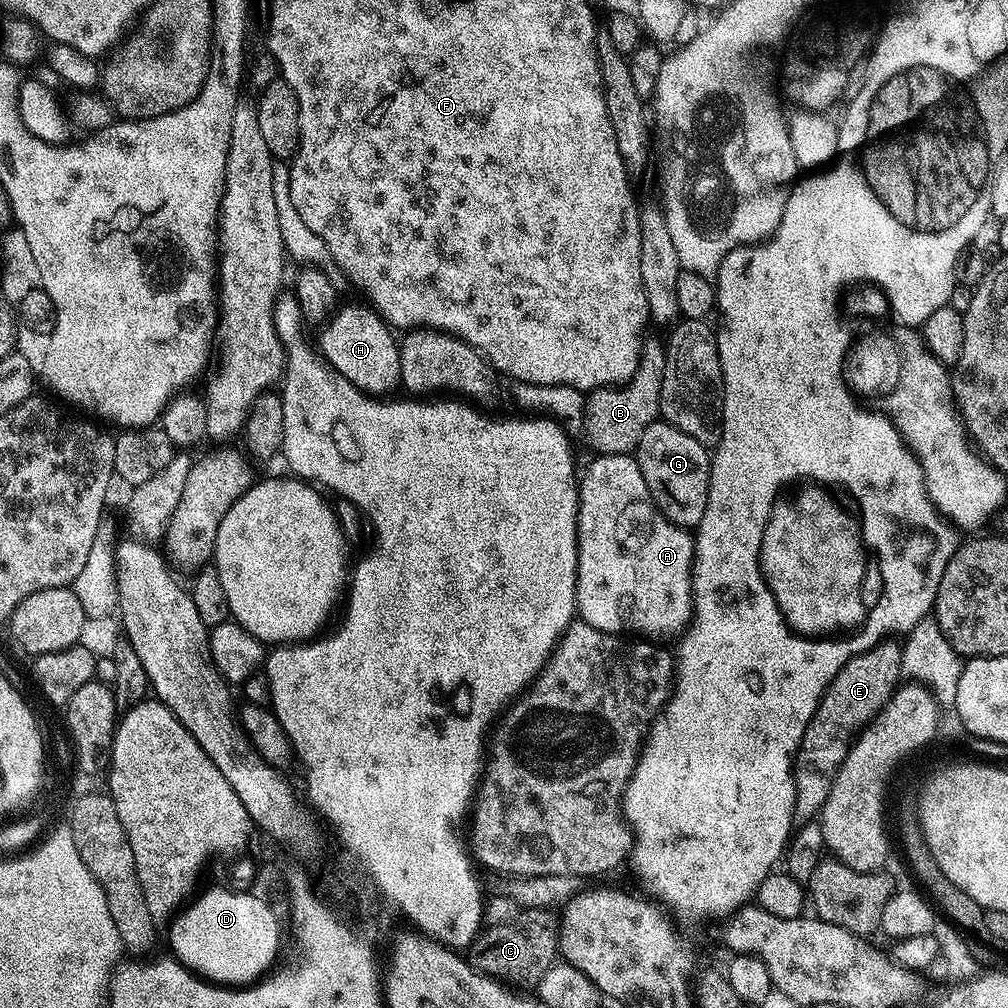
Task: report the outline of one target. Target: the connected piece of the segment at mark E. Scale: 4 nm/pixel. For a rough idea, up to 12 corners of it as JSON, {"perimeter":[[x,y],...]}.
{"perimeter":[[899,639],[850,657],[792,762],[797,817],[815,817],[860,729],[901,683]]}

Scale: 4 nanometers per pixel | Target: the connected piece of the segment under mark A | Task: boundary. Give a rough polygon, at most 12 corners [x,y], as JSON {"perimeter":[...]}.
{"perimeter":[[635,455],[578,480],[576,611],[675,641],[694,620],[694,536]]}

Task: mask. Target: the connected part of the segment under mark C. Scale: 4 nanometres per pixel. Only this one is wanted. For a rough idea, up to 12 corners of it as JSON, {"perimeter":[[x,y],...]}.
{"perimeter":[[555,911],[485,927],[466,956],[528,990],[557,963]]}

